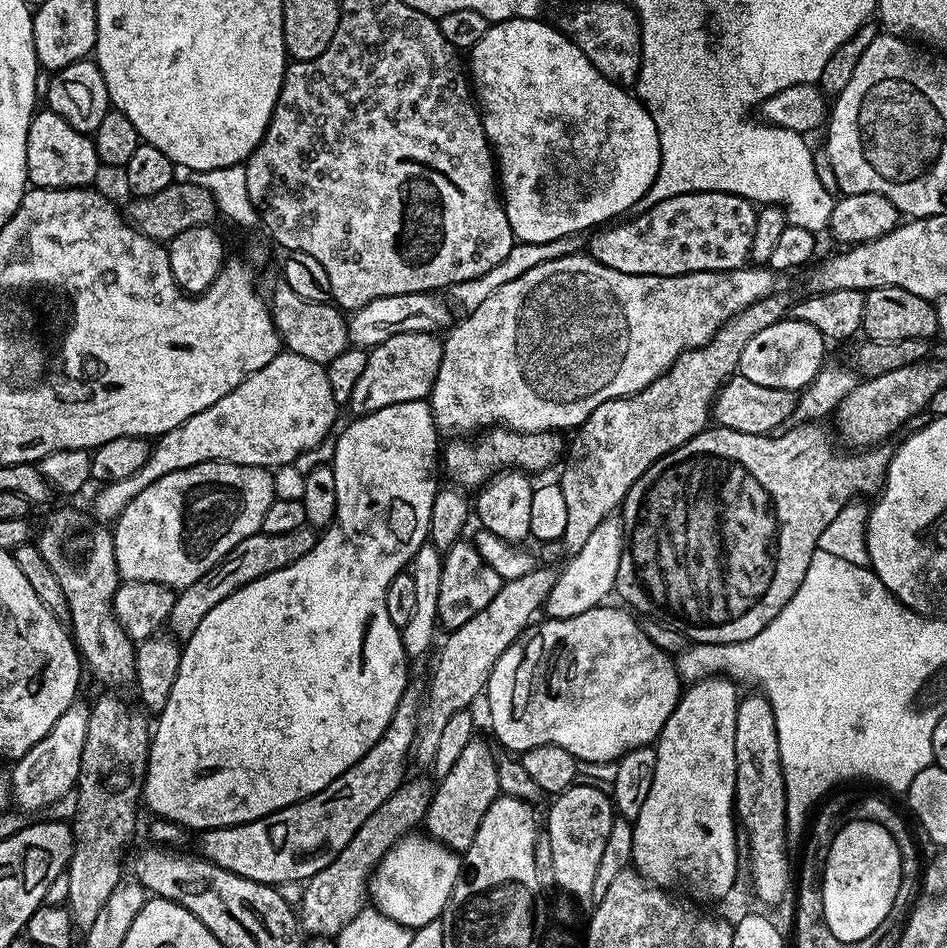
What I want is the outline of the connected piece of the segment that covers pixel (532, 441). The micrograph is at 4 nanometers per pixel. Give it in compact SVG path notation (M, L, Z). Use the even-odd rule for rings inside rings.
M493 426L475 439L452 438L442 448L442 472L452 479L449 481L453 485L465 490L479 489L501 470L519 470L525 474L544 472L562 456L560 440L556 436L559 435L555 431L514 432L503 426Z

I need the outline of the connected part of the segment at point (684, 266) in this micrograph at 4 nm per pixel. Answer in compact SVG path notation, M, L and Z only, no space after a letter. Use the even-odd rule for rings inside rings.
M677 191L668 195L672 196L650 205L645 212L637 211L631 218L601 227L588 244L592 259L602 262L602 266L610 266L610 270L639 276L721 272L743 268L749 263L757 205L729 192Z

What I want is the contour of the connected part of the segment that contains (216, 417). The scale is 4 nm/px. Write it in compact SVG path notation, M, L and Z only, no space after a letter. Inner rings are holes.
M282 350L273 360L266 362L262 370L250 374L226 398L218 398L214 406L206 406L198 414L186 418L182 426L169 432L163 432L151 445L146 462L130 478L122 478L122 482L105 484L96 496L95 519L101 522L114 522L126 510L126 506L146 486L158 482L158 478L166 478L166 474L174 474L174 470L182 470L190 466L198 466L202 462L211 460L225 460L242 466L258 466L275 470L284 464L295 464L296 459L312 448L320 447L323 440L333 435L332 427L336 424L338 405L334 394L330 390L330 378L327 367L318 362L310 362L310 358L302 358L302 354L294 354Z

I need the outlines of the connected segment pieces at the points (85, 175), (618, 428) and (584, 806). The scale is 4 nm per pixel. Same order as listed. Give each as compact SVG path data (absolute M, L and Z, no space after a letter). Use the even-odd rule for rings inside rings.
M40 110L33 115L26 138L26 166L28 184L33 188L87 188L102 171L95 139L74 130L70 122L50 110Z
M777 290L772 295L746 306L746 310L729 318L702 347L684 352L657 380L650 382L633 396L602 402L602 406L598 406L598 410L590 413L584 423L575 429L573 436L576 437L572 440L572 449L569 452L567 449L566 452L566 456L572 461L558 477L560 488L566 494L566 530L563 542L569 553L582 550L584 543L590 539L590 534L594 534L596 527L617 511L616 507L619 509L625 503L630 486L645 479L646 473L655 465L658 458L675 453L678 446L692 442L695 436L697 439L704 429L709 427L710 405L720 393L721 386L728 381L728 377L739 369L742 350L746 350L746 342L750 342L750 338L758 334L758 330L766 330L766 326L774 326L777 320L785 319L789 308L790 299L788 300L783 290Z
M577 782L565 792L559 793L548 808L548 827L546 833L553 850L554 878L556 888L564 897L560 900L560 916L568 920L576 912L572 900L592 900L594 874L598 874L598 862L602 862L602 850L606 838L610 838L610 826L614 819L612 797L607 791L595 788L592 784Z

